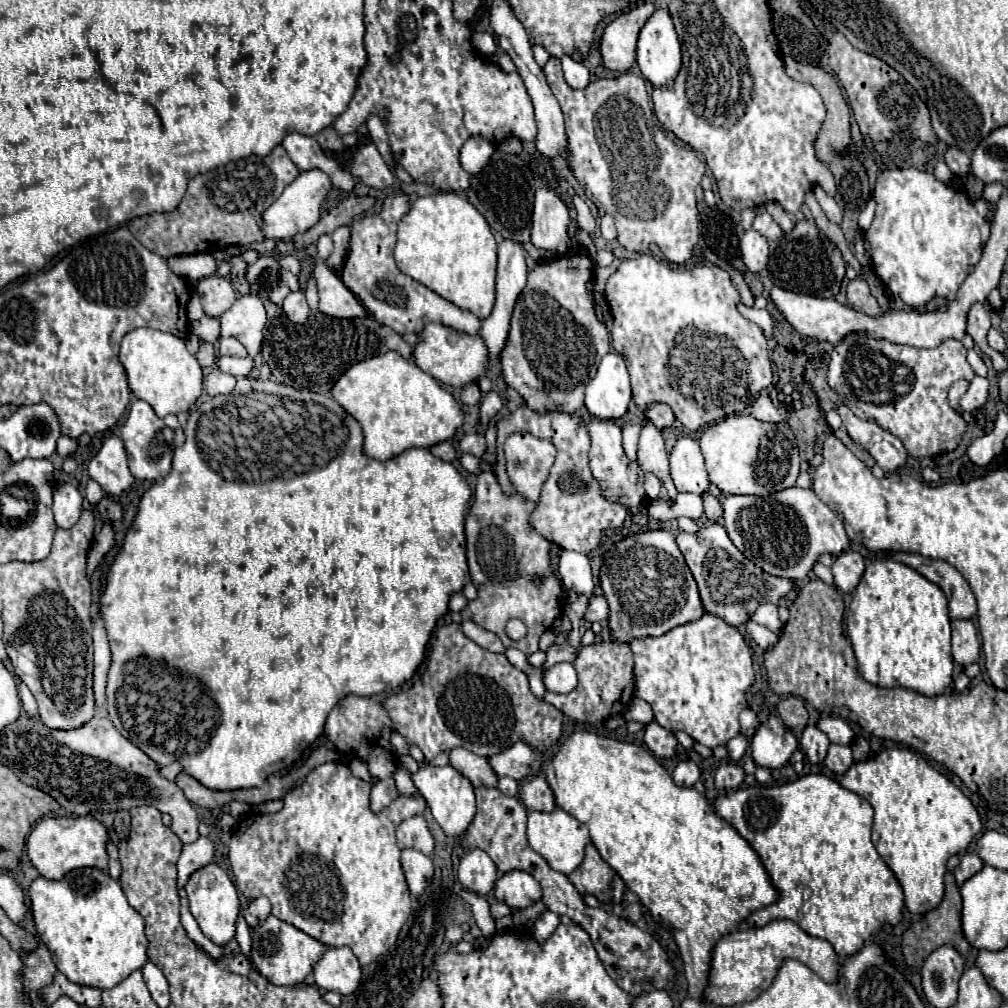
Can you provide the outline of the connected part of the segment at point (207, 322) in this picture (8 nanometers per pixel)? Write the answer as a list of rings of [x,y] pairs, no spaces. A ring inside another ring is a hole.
[[[202,317],[198,323],[192,323],[192,333],[194,335],[198,335],[198,337],[202,337],[204,341],[208,341],[208,343],[212,343],[212,345],[216,345],[216,341],[218,341],[218,321],[216,321],[216,317]]]

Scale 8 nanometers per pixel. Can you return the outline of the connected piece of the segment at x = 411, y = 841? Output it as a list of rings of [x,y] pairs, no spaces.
[[[414,815],[410,819],[404,819],[396,829],[398,847],[416,847],[418,851],[424,851],[424,855],[430,855],[434,849],[434,839],[428,831],[426,819],[422,815]]]

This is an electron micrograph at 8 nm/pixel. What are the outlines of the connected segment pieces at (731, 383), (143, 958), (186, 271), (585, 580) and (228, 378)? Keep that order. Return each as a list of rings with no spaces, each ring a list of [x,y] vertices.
[[[640,255],[636,259],[626,259],[608,279],[606,299],[614,315],[614,327],[610,331],[612,347],[626,361],[634,401],[640,411],[654,401],[666,403],[680,423],[696,431],[724,415],[744,413],[758,393],[772,383],[768,343],[762,329],[736,309],[740,293],[724,269],[710,263],[680,268],[652,255]]]
[[[84,867],[58,881],[38,877],[28,893],[36,931],[50,949],[58,971],[70,981],[100,989],[114,987],[148,961],[144,917],[130,907],[120,883],[106,871]]]
[[[194,253],[180,255],[168,259],[170,269],[186,281],[198,281],[202,277],[210,277],[216,273],[216,259],[210,253]]]
[[[562,551],[560,565],[558,565],[560,577],[564,585],[574,593],[594,593],[594,577],[590,569],[590,559],[578,551]]]
[[[212,371],[208,377],[206,377],[206,383],[204,383],[204,389],[210,397],[214,395],[220,395],[220,393],[228,393],[232,391],[232,387],[236,385],[236,379],[232,375],[226,375],[222,371]]]

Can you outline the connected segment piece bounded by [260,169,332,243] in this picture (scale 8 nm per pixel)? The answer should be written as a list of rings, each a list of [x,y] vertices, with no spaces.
[[[304,171],[298,175],[298,179],[294,183],[290,183],[284,193],[262,213],[262,221],[260,221],[260,229],[264,239],[272,239],[276,243],[284,241],[292,241],[294,235],[298,233],[306,233],[310,227],[314,227],[318,223],[320,217],[320,205],[324,201],[324,195],[328,195],[332,183],[328,179],[328,175],[324,175],[322,171]]]

